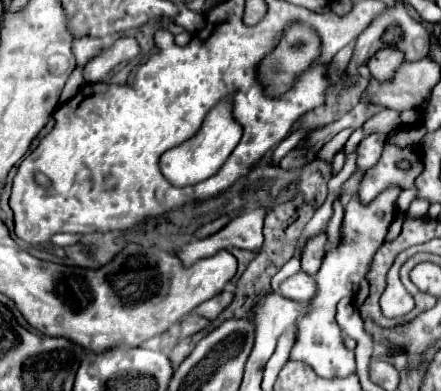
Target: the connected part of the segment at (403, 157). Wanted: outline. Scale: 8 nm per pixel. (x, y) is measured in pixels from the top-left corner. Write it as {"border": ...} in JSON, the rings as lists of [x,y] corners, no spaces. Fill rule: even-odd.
{"border":[[[392,142],[384,144],[382,156],[376,166],[366,170],[360,186],[358,198],[366,206],[374,198],[378,198],[388,188],[412,188],[414,180],[424,172],[424,164],[420,160],[418,150],[414,148],[398,148]],[[400,162],[408,162],[408,168],[400,168]]]}

